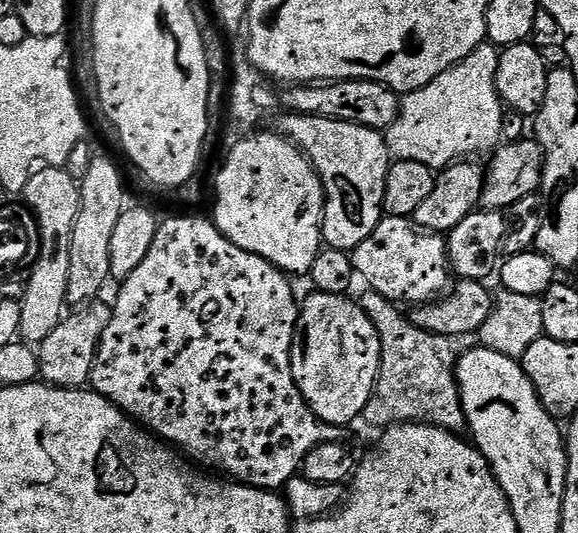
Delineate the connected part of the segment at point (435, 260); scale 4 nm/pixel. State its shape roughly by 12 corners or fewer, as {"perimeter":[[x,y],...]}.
{"perimeter":[[387,215],[350,252],[396,305],[432,302],[453,272],[442,234]]}

